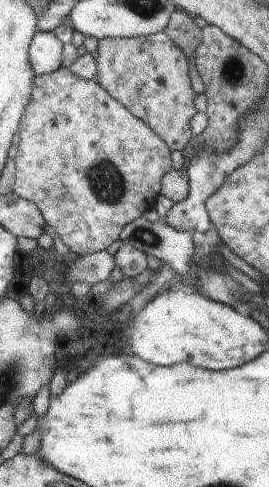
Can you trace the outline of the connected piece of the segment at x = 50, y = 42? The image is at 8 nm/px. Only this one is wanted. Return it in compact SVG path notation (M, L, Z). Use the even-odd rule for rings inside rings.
M54 31L39 32L30 51L32 70L37 76L58 72L64 67L65 50L65 44Z

